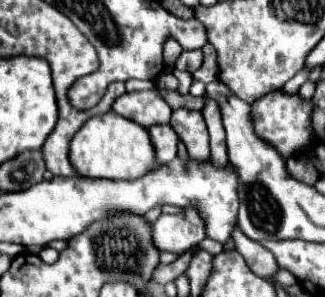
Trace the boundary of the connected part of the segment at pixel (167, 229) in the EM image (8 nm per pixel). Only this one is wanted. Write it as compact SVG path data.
M197 208L181 210L181 214L161 214L153 224L153 242L161 252L183 254L205 238L205 220Z

